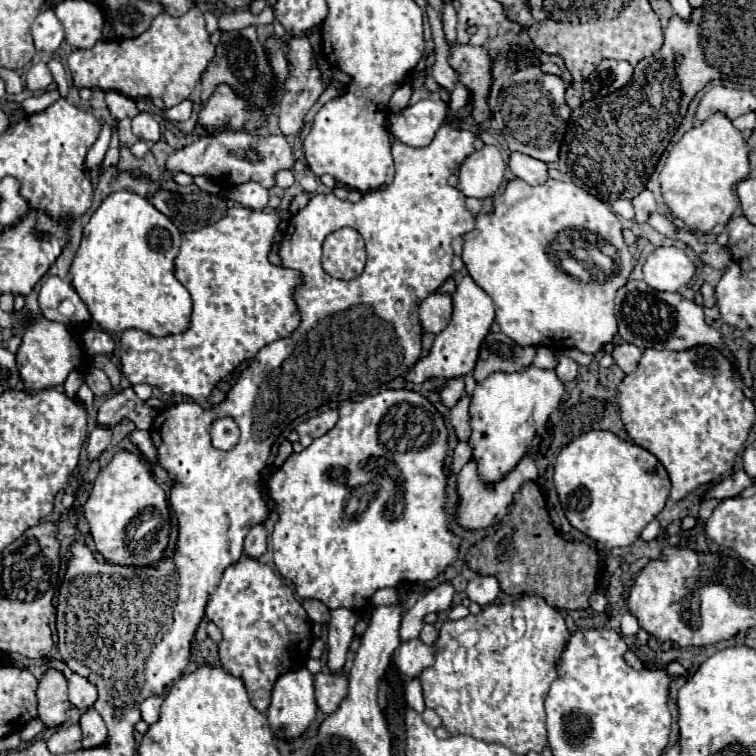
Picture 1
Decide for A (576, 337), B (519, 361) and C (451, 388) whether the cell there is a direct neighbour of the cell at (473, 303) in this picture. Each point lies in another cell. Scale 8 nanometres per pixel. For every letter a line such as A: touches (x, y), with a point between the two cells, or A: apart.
A: touches (485, 292)
B: touches (479, 351)
C: touches (453, 377)

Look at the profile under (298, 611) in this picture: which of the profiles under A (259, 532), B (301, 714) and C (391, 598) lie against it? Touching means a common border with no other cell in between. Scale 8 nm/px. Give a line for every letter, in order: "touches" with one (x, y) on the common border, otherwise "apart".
A: touches (251, 557)
B: touches (275, 681)
C: apart

